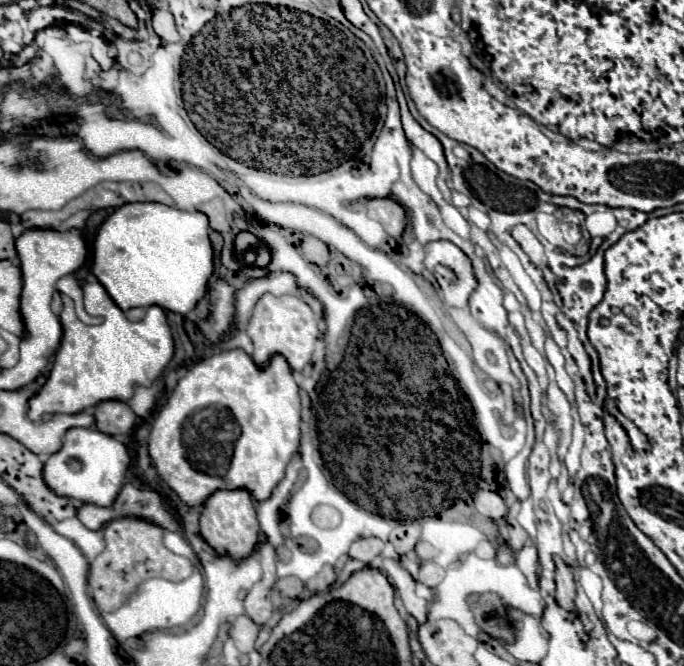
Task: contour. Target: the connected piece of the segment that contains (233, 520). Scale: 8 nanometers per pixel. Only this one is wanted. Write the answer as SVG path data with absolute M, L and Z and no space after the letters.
M217 490L205 500L205 510L201 512L201 536L219 554L231 554L235 558L245 558L253 552L259 542L259 520L255 514L255 502L249 490Z

